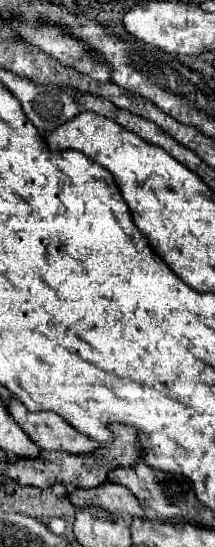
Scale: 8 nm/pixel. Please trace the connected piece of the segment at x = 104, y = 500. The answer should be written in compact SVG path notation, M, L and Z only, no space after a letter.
M105 483L103 487L95 489L77 489L69 495L69 501L75 507L103 507L105 511L111 511L111 515L145 517L143 509L139 507L139 501L131 495L131 491L115 483Z

